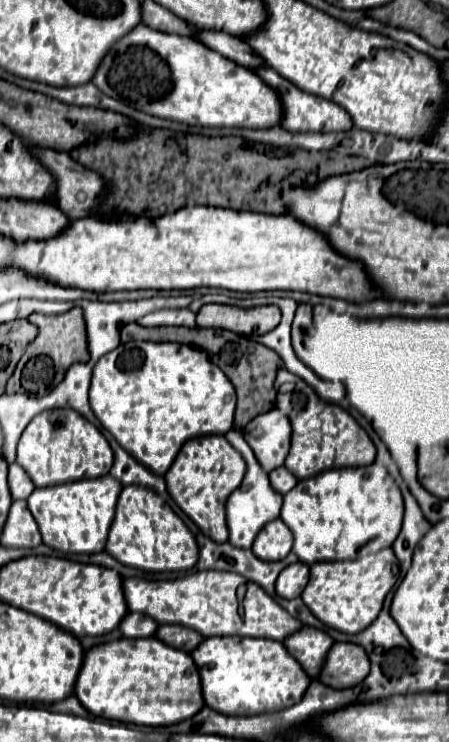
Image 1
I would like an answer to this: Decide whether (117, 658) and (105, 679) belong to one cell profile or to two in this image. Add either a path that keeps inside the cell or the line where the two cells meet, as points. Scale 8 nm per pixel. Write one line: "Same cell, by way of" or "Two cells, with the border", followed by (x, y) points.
Same cell, by way of (108, 668)

